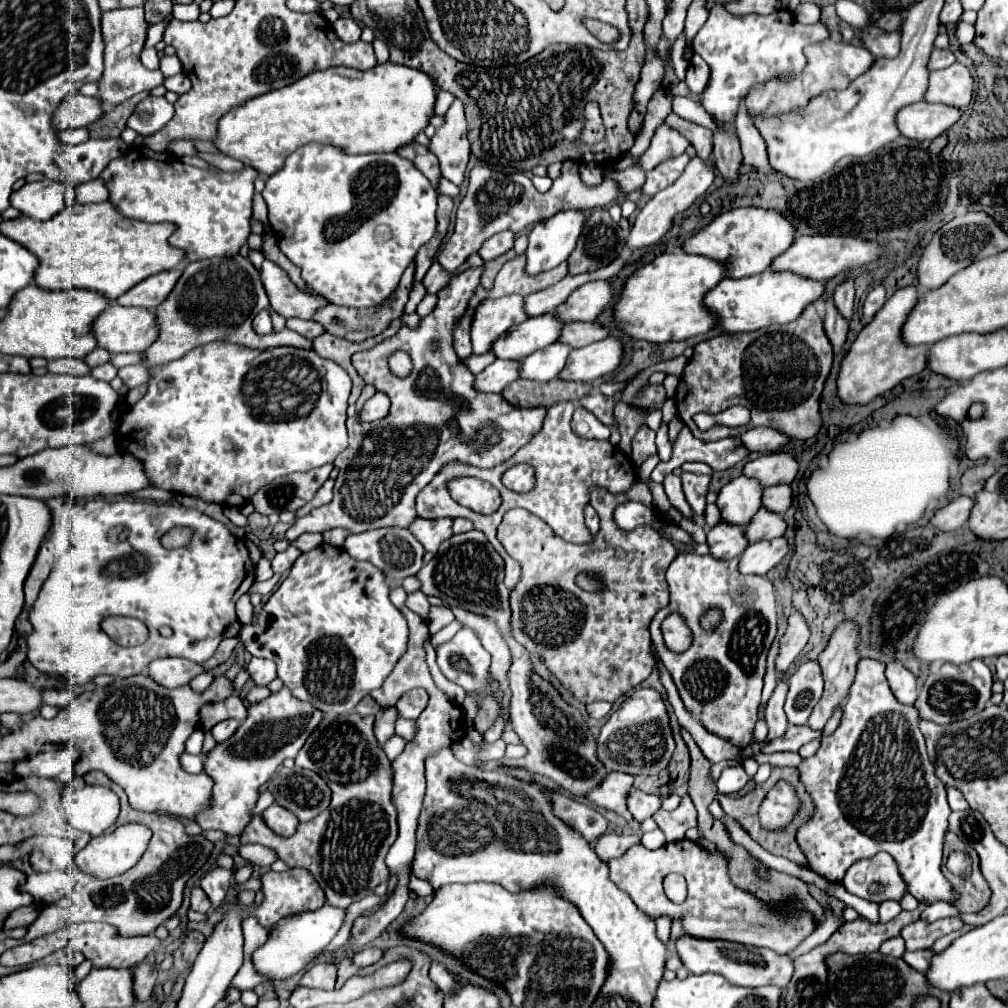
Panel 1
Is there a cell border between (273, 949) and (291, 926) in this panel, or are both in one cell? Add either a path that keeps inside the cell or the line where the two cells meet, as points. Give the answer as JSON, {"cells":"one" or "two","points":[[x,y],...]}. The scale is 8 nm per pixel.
{"cells":"one","points":[[283,938]]}

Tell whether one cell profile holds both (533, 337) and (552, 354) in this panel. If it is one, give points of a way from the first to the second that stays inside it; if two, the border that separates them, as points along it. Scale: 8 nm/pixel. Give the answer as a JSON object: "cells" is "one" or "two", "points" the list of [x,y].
{"cells":"two","points":[[520,361],[531,355],[531,353],[557,342]]}

